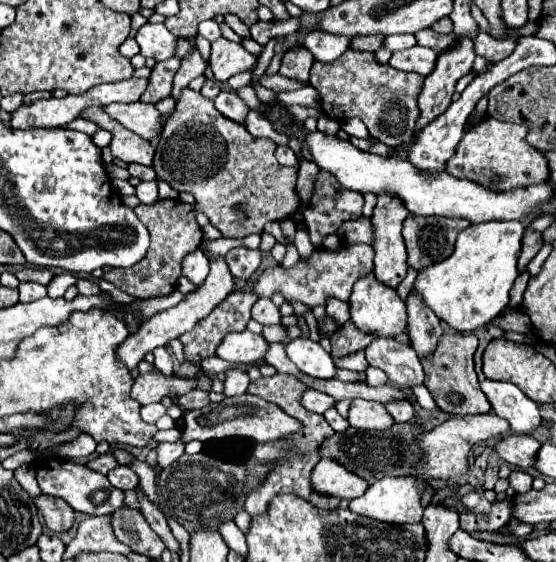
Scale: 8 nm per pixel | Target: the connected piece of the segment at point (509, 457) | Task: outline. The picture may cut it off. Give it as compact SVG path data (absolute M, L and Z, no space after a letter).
M518 434L502 438L494 446L494 450L498 452L500 458L504 458L506 462L520 466L520 468L532 466L538 448L540 448L538 440L534 440L532 436L518 436Z

